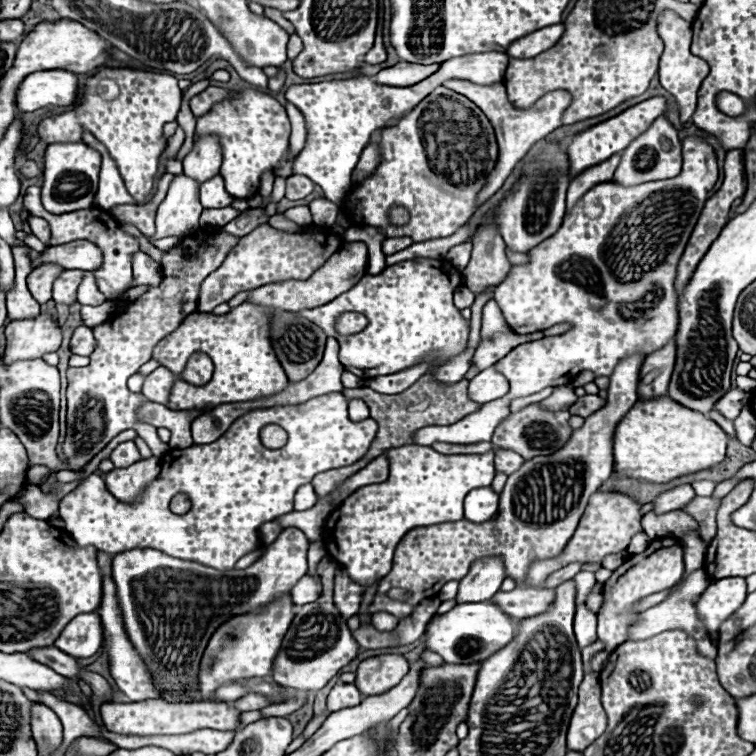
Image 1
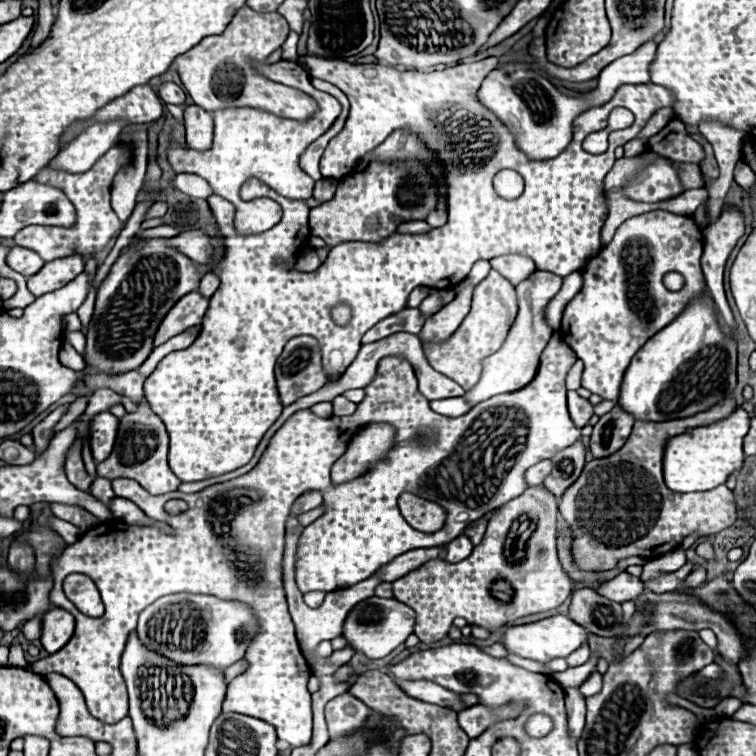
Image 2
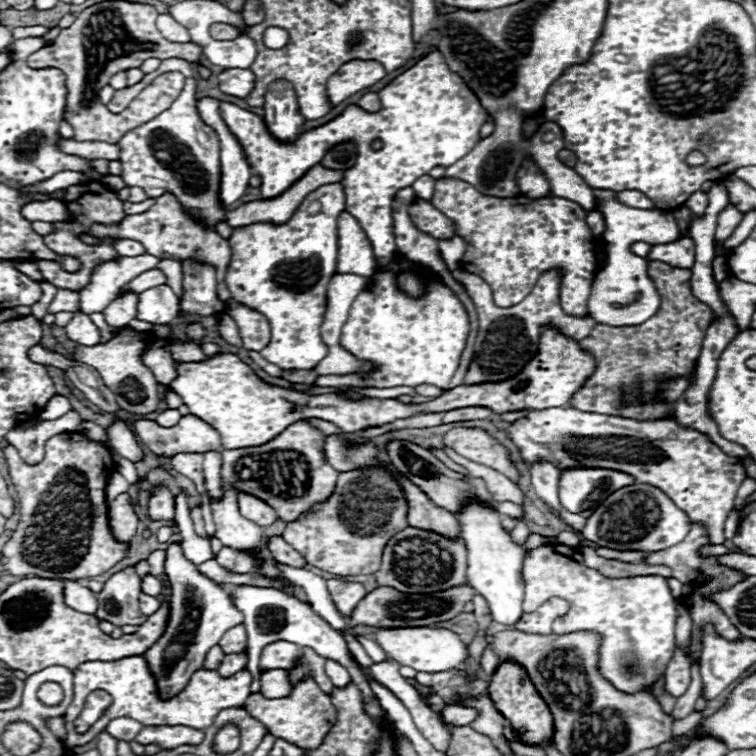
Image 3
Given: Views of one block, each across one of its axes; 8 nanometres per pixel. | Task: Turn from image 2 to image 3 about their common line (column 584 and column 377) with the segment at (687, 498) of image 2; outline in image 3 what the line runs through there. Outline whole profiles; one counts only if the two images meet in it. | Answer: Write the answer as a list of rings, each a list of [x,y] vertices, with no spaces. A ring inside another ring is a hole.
[[[358,468],[340,472],[332,496],[286,524],[284,538],[304,560],[334,576],[374,574],[390,536],[408,526],[408,502],[400,482],[386,468]]]

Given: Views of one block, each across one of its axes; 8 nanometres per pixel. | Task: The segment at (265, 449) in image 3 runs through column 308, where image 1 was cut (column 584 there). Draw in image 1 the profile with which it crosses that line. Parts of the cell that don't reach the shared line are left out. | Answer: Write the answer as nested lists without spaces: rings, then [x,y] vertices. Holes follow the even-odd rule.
[[[636,354],[618,364],[614,374],[610,376],[606,406],[590,414],[584,426],[572,432],[564,448],[550,456],[538,456],[538,460],[528,460],[518,472],[508,476],[506,486],[500,494],[496,518],[490,518],[484,524],[470,524],[468,520],[460,520],[454,524],[412,528],[400,540],[394,552],[392,570],[386,574],[386,578],[378,582],[372,606],[368,606],[368,616],[378,610],[386,610],[394,614],[398,622],[402,622],[416,610],[418,602],[436,596],[446,582],[462,580],[468,568],[484,556],[500,556],[506,568],[506,578],[512,578],[516,586],[524,584],[532,562],[560,556],[570,536],[574,536],[588,498],[610,476],[610,470],[614,466],[614,430],[636,402],[638,370],[644,358],[644,354]],[[394,586],[410,590],[412,598],[406,602],[392,602],[386,592]]]

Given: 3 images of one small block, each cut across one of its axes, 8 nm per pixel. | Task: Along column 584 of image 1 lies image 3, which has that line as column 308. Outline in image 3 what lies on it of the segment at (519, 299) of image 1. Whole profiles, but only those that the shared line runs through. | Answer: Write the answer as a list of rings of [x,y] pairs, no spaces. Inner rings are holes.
[[[324,184],[304,198],[300,208],[292,214],[292,218],[286,224],[262,224],[262,222],[248,224],[242,228],[232,228],[232,236],[228,238],[232,260],[226,270],[226,286],[234,300],[266,316],[274,334],[274,342],[270,342],[260,354],[282,370],[312,370],[328,354],[328,346],[320,338],[318,324],[322,324],[322,316],[326,312],[328,284],[336,272],[338,216],[342,210],[344,210],[342,186]],[[312,200],[320,200],[322,204],[322,212],[314,218],[306,212],[306,204]]]

